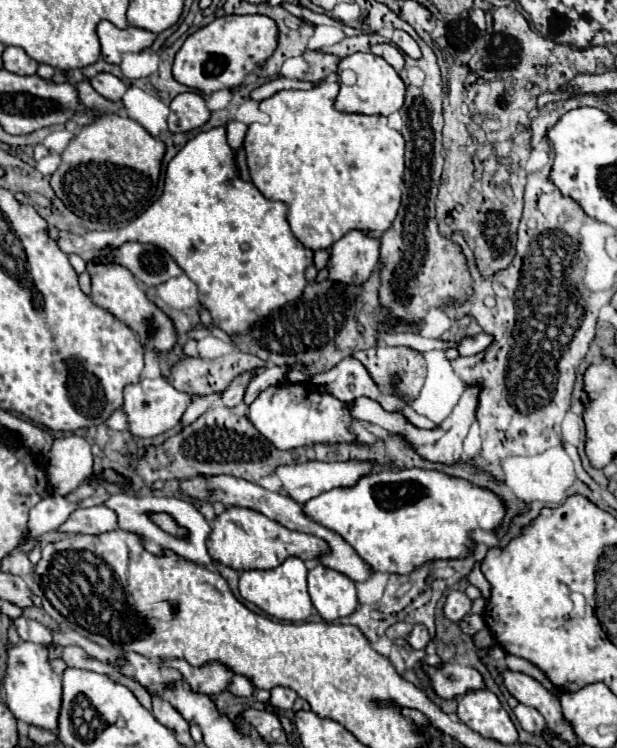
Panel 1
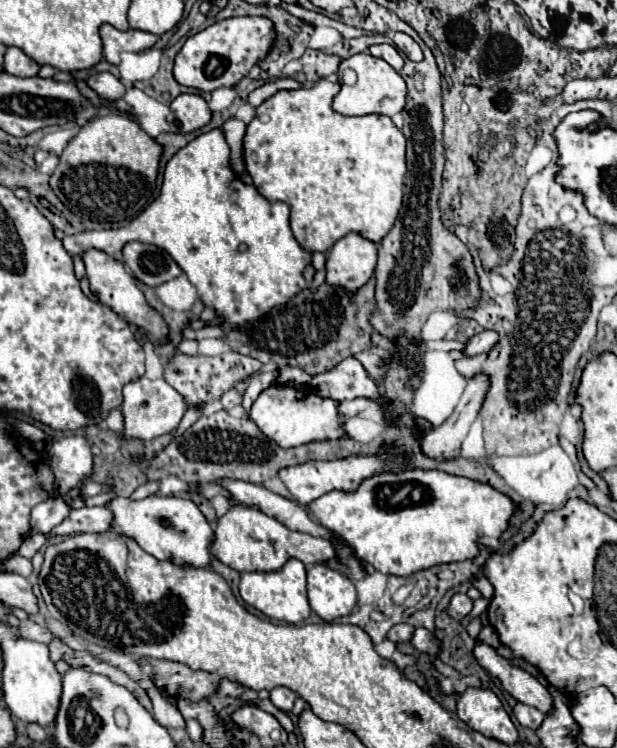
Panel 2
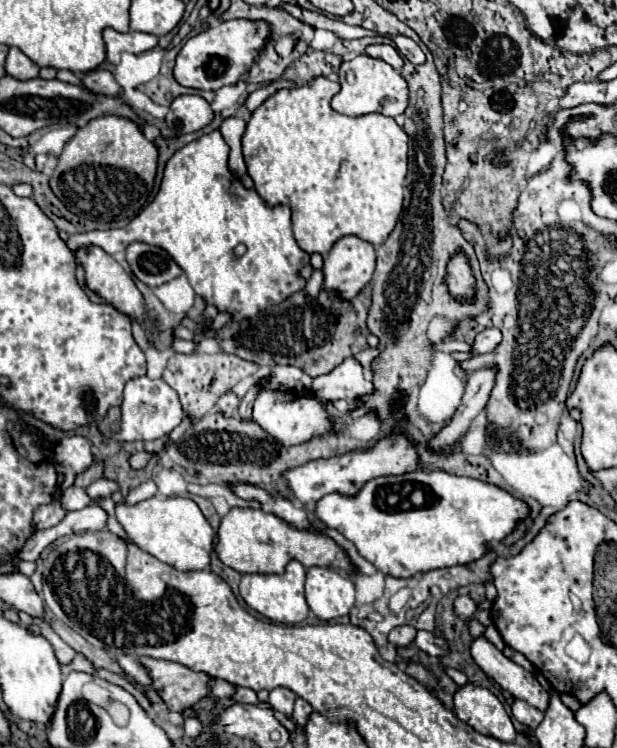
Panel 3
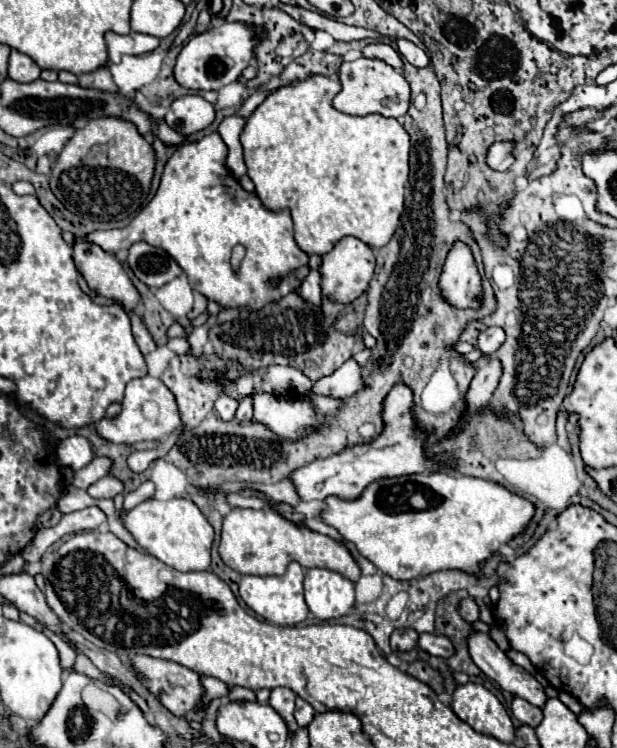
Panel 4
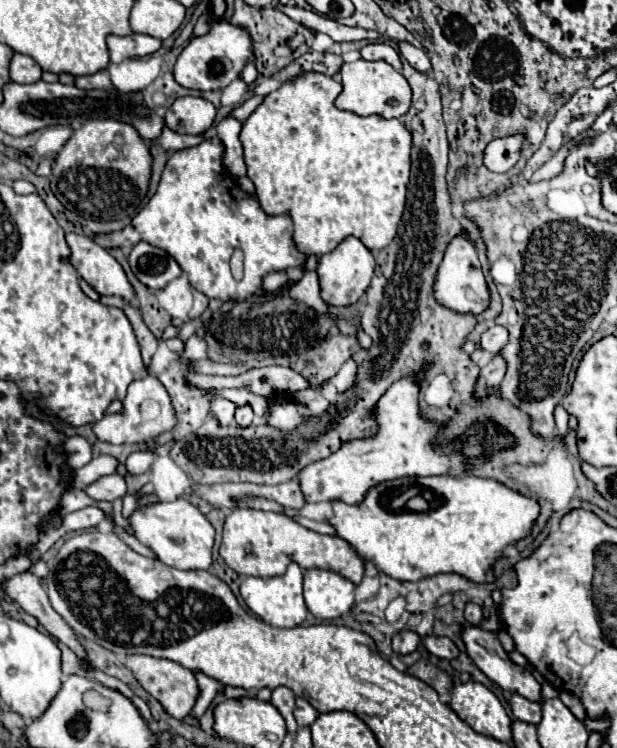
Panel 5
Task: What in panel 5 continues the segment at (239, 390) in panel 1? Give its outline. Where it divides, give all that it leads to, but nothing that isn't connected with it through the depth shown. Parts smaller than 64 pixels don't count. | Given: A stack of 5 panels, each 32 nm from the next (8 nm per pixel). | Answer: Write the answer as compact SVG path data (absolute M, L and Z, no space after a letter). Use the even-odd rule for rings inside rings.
M216 398L210 404L210 414L220 422L220 426L234 424L234 410L236 410L236 406L228 400L222 400L222 398Z

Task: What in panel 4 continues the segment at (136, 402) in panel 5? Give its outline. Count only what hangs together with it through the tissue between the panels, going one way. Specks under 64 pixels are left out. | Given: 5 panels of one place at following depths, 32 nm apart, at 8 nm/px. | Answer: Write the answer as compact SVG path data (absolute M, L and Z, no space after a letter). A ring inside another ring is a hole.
M144 376L128 382L126 396L122 400L122 412L114 418L102 418L96 424L96 432L100 438L114 444L134 444L144 440L158 440L166 434L172 434L178 426L180 426L180 416L172 392L164 386L162 380Z

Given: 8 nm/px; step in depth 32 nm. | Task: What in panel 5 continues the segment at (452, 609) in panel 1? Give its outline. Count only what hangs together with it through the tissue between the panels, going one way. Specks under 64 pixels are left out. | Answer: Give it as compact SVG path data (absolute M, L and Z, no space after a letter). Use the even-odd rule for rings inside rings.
M466 604L466 610L464 610L464 618L470 622L470 624L474 624L474 626L478 626L482 620L484 620L484 612L482 612L482 606L480 604Z

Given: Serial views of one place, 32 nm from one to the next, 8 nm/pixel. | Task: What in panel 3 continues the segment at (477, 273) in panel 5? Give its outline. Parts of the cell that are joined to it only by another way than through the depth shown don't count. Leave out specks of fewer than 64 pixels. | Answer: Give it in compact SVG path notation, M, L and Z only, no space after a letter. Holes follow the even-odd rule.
M456 250L446 266L446 276L444 276L444 284L448 288L448 294L456 300L456 302L468 302L474 298L474 286L476 286L476 278L470 266L470 258L464 250Z

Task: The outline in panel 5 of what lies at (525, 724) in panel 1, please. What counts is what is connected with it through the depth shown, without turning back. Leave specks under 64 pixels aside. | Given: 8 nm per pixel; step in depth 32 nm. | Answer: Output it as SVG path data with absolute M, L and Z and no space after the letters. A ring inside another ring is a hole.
M512 694L510 708L512 708L514 718L518 718L518 720L524 720L530 724L540 724L540 720L542 720L542 704L532 702L520 694Z

